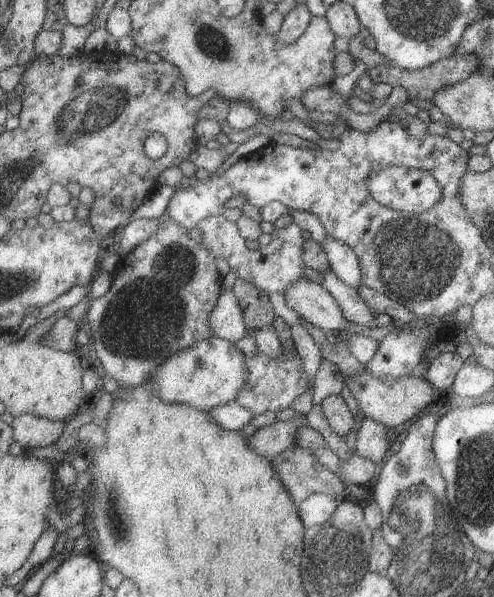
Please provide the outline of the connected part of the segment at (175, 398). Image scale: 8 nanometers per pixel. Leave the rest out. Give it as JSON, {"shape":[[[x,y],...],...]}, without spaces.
{"shape":[[[213,335],[208,340],[200,340],[198,344],[182,348],[179,353],[170,356],[145,382],[152,384],[152,392],[162,402],[186,403],[201,411],[208,411],[235,400],[244,388],[246,378],[248,368],[244,364],[243,352],[235,344]]]}

